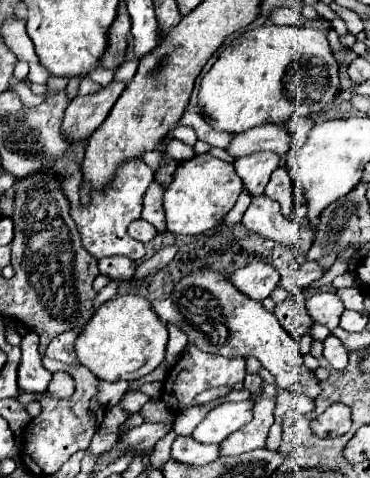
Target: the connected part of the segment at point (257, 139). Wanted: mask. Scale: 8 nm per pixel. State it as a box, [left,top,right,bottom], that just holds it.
[226,123,292,159]

